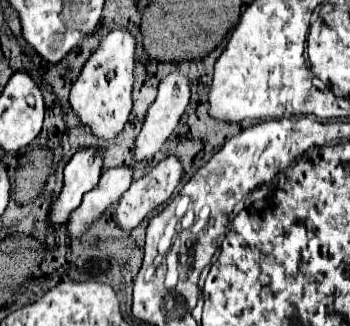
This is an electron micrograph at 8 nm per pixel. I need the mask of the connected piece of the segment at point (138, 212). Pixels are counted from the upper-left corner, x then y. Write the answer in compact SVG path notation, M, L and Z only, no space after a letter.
M167 157L159 165L155 165L149 175L133 181L129 191L117 203L117 223L123 231L135 229L151 211L155 211L161 203L165 203L179 179L183 175L183 165L177 157Z

